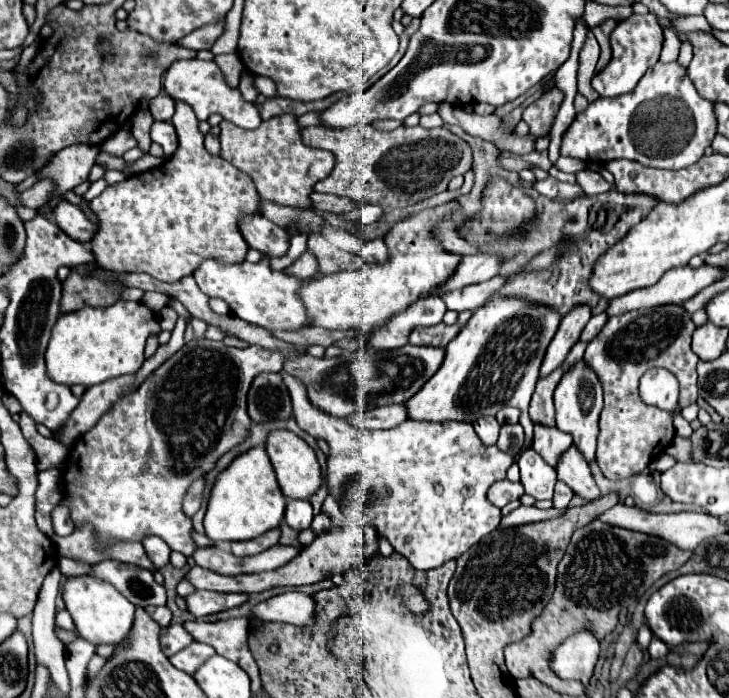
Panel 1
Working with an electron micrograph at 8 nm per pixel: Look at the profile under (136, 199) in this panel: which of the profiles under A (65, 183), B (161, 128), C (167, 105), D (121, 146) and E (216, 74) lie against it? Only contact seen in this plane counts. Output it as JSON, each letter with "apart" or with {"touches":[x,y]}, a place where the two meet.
{"A":"apart","B":{"touches":[177,138]},"C":{"touches":[174,110]},"D":"apart","E":{"touches":[189,106]}}

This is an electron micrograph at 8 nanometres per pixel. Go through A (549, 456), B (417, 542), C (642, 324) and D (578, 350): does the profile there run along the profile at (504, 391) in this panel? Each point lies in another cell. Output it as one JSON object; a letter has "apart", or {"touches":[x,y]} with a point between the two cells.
{"A":{"touches":[532,434]},"B":{"touches":[440,421]},"C":{"touches":[599,331]},"D":{"touches":[571,347]}}

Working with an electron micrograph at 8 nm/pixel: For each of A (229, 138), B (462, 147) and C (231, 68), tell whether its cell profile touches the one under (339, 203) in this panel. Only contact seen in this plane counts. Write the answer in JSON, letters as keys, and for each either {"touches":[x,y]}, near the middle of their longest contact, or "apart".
{"A":{"touches":[310,198]},"B":{"touches":[346,196]},"C":"apart"}

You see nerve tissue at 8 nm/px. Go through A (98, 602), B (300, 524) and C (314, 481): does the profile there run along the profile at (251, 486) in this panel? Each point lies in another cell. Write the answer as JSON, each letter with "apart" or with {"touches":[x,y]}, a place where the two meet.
{"A":"apart","B":{"touches":[284,511]},"C":{"touches":[275,473]}}

